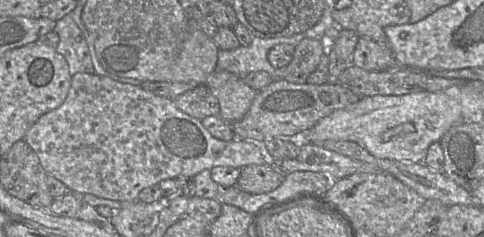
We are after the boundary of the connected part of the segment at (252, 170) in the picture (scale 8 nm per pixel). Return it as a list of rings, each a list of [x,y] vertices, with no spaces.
[[[280,163],[248,165],[241,169],[237,187],[250,194],[268,193],[284,182],[286,174]]]

